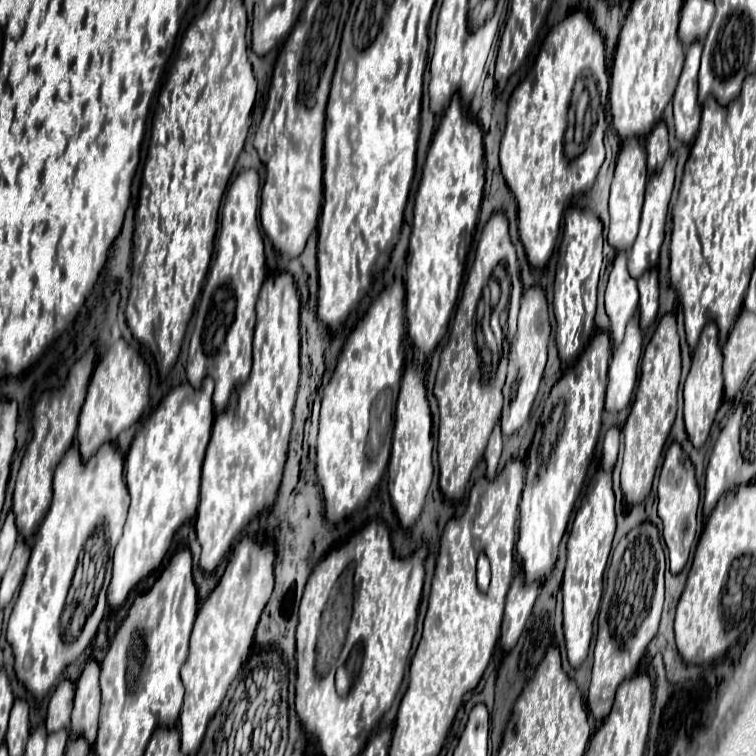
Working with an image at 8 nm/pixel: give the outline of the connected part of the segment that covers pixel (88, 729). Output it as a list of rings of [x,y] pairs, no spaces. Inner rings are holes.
[[[90,660],[78,682],[76,682],[76,698],[72,712],[72,738],[82,734],[90,744],[94,744],[96,728],[98,728],[98,710],[100,710],[100,692],[98,692],[98,662]]]

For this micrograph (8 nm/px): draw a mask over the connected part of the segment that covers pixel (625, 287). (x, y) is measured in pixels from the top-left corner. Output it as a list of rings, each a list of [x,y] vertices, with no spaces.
[[[618,252],[612,264],[612,272],[606,286],[606,314],[612,322],[610,334],[614,348],[622,342],[626,322],[638,308],[638,288],[636,280],[628,274],[628,254]]]

